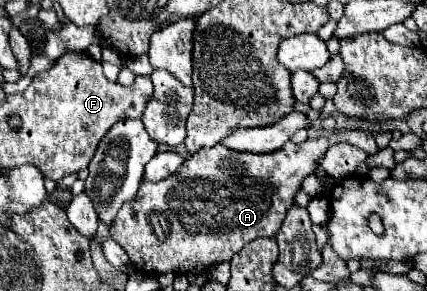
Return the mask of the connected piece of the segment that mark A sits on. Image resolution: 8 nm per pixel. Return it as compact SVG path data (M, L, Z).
M336 131L300 145L288 141L272 153L232 153L222 143L190 155L184 165L160 183L142 181L136 199L124 203L110 223L110 237L126 251L132 267L144 273L188 275L230 261L246 243L278 233L302 179L316 173L328 147L350 143L376 153L374 133Z

